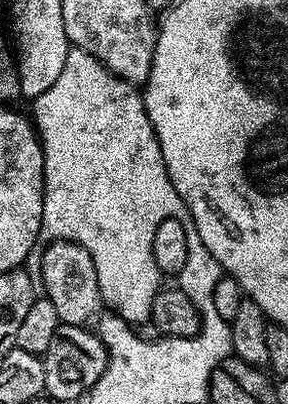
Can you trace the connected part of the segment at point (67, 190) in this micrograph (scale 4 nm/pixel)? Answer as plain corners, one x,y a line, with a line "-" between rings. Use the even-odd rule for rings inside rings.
71,46
69,53
64,57
64,69
60,69
60,77
56,77
56,81
44,93
40,93
40,97
32,100
32,107
34,107
32,122
38,133
38,140
42,142
42,156
44,157
41,238
46,241
63,239
88,249
88,253
96,265
96,277
100,285
103,304
113,314
120,316
125,323
135,325
149,320
152,313
152,301
164,283
162,270
156,265
156,257
152,257
152,237
156,237
156,225
160,225
160,221
177,219
178,206
181,204
182,198
180,193
176,193
176,189
168,177
168,169
164,165
164,157
158,144
158,138
154,128
147,122
145,98
140,94
139,88
135,84
129,83
126,79
121,79
118,75
113,75
100,60
92,57
92,53

